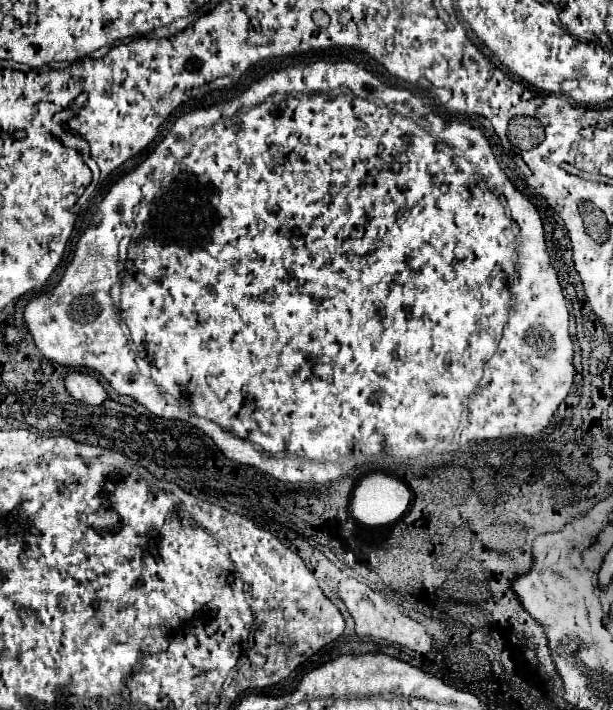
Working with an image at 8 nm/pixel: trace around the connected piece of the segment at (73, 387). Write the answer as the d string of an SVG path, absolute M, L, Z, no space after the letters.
M85 371L67 373L65 375L65 389L69 391L69 395L73 399L89 403L89 405L101 405L107 397L99 379L95 379L91 373L85 373Z

